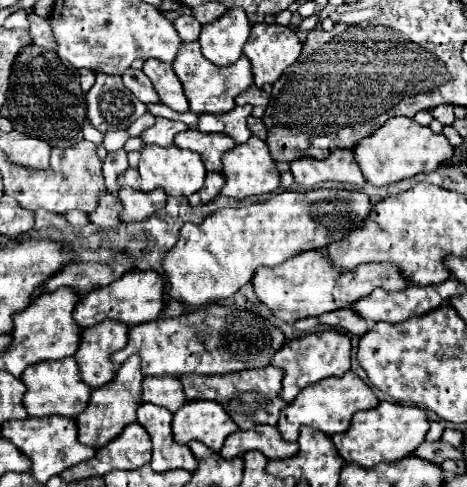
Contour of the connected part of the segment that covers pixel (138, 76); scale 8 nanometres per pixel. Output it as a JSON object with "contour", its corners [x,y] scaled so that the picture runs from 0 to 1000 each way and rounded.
{"contour":[[[274,140],[266,152],[261,152],[261,164],[266,164],[266,177],[308,214],[343,214],[343,201],[334,197],[334,185],[325,177],[325,168],[317,164],[317,156],[304,148],[304,144],[287,144],[287,140]]]}

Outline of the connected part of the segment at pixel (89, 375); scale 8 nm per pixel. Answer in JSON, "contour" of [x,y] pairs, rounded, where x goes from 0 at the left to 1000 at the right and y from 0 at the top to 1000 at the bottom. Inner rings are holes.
{"contour":[[[223,657],[206,669],[176,678],[171,710],[167,710],[158,735],[167,743],[171,772],[180,776],[180,789],[188,789],[193,797],[206,797],[206,793],[218,793],[218,789],[227,789],[231,780],[244,776],[248,760],[244,760],[244,747],[236,743],[236,727],[266,715],[270,698],[274,698],[274,669],[261,665],[261,661],[248,661],[248,657]]]}

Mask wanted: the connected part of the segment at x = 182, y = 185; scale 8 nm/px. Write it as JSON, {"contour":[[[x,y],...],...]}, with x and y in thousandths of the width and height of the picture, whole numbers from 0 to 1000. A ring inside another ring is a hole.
{"contour":[[[319,296],[304,306],[296,351],[308,394],[321,394],[330,386],[347,386],[360,402],[407,402],[433,386],[441,345],[437,345],[428,320],[420,320],[420,312],[381,304],[373,296],[360,302]],[[390,361],[398,361],[398,366],[390,366]]]}

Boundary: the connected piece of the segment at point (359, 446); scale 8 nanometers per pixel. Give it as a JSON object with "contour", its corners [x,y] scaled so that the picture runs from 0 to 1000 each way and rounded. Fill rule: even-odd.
{"contour":[[[814,825],[797,842],[771,842],[754,858],[745,887],[707,895],[719,924],[737,949],[771,953],[775,961],[797,961],[809,949],[844,949],[878,936],[904,908],[916,887],[916,862],[908,842],[895,834],[865,834],[844,825]]]}

